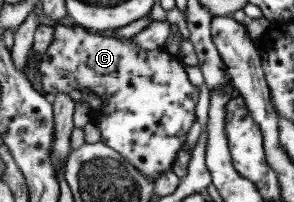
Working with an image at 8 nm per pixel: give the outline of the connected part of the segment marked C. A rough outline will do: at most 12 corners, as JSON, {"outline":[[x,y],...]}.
{"outline":[[57,24],[45,95],[87,103],[100,141],[153,182],[198,87],[162,47]]}

